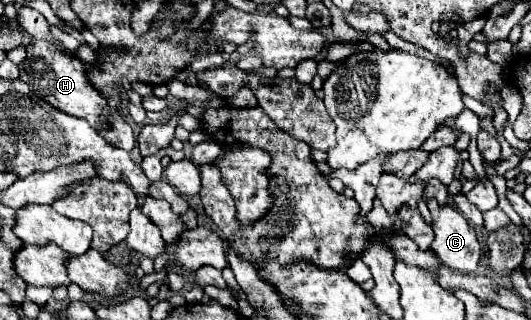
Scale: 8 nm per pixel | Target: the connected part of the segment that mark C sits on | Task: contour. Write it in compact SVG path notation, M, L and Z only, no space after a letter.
M428 201L428 209L432 213L430 225L434 231L434 241L428 249L434 251L446 267L474 273L480 259L480 243L474 227L450 205L442 207Z

